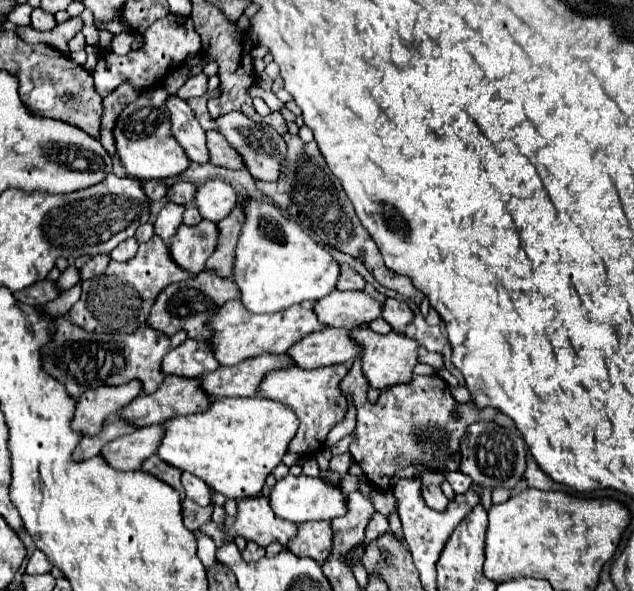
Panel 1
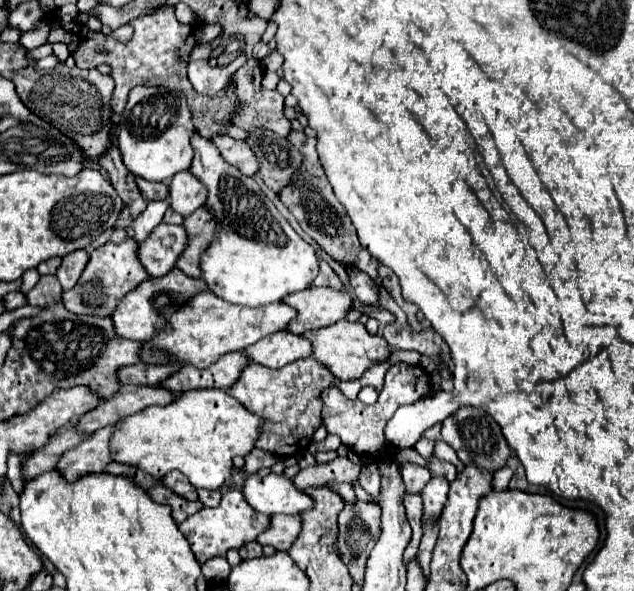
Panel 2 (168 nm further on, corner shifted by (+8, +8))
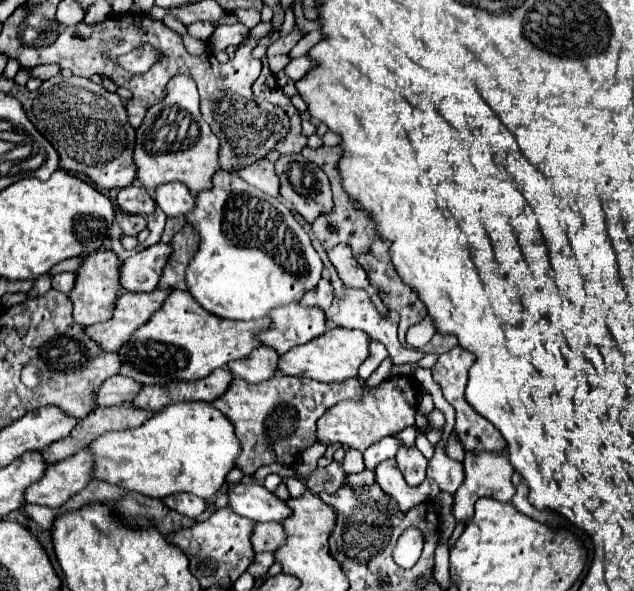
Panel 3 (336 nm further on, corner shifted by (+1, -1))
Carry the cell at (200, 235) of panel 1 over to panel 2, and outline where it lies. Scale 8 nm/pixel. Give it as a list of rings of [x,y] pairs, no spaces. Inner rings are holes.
[[[160,223],[146,241],[138,245],[138,261],[150,277],[162,277],[174,267],[174,259],[186,247],[186,231],[182,225]]]

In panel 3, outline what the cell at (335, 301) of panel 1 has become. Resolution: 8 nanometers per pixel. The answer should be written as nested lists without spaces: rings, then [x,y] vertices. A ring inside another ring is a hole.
[[[287,304],[281,308],[273,308],[269,314],[273,324],[269,330],[261,332],[257,338],[273,346],[277,352],[287,352],[297,344],[305,344],[315,336],[323,336],[327,328],[325,312],[317,306],[303,306],[303,304]]]

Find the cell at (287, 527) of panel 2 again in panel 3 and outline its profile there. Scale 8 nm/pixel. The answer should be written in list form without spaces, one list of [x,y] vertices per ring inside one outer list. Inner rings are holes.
[[[279,522],[257,524],[251,540],[255,552],[275,552],[277,548],[281,548],[281,544],[285,544],[285,530]]]

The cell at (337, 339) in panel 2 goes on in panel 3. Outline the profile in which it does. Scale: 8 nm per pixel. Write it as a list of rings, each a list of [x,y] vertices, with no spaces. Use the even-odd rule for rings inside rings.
[[[333,328],[327,330],[325,336],[319,336],[285,352],[281,356],[279,370],[287,376],[305,376],[319,382],[341,382],[347,378],[357,378],[357,370],[363,364],[365,356],[369,356],[369,336],[365,336],[365,332]]]

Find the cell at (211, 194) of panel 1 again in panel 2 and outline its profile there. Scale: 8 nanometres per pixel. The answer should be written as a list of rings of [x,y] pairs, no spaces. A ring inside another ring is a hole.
[[[182,171],[168,183],[168,203],[172,211],[186,217],[190,211],[206,203],[206,187],[202,187],[202,183],[198,183],[190,171]]]

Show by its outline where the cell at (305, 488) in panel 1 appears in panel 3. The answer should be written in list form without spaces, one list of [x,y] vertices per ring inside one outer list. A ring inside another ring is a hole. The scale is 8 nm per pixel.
[[[241,482],[229,492],[231,508],[255,522],[281,522],[291,516],[291,508],[285,500],[277,498],[265,486],[257,482]]]

